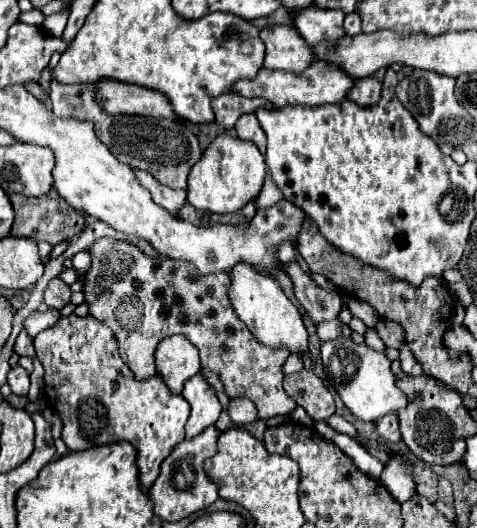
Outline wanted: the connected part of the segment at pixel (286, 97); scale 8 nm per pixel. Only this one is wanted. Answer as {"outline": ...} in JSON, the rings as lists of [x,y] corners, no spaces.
{"outline":[[[318,61],[318,63],[312,63],[300,75],[284,73],[284,71],[272,71],[272,69],[262,67],[260,75],[256,75],[256,81],[238,81],[236,89],[232,89],[232,91],[242,95],[242,97],[264,97],[274,107],[286,107],[286,105],[314,107],[314,105],[326,105],[326,103],[342,101],[348,95],[352,85],[354,85],[354,79],[350,75],[346,75],[342,69]]]}

